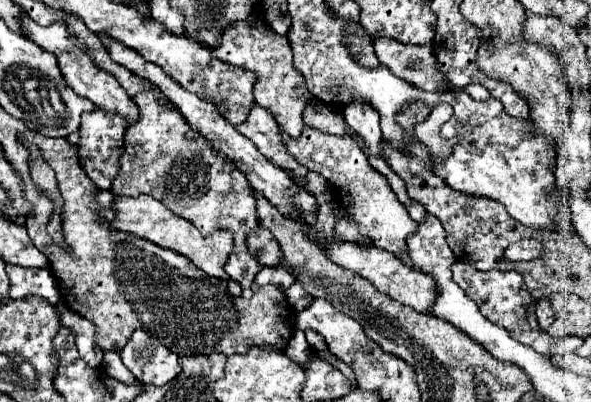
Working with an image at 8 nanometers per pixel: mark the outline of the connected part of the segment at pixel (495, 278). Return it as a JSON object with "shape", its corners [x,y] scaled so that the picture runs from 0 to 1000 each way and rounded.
{"shape":[[[782,649],[768,654],[765,679],[768,679],[765,684],[768,704],[775,704],[775,714],[782,714],[788,724],[788,734],[805,744],[816,784],[822,784],[822,794],[829,794],[843,813],[853,813],[856,823],[863,823],[863,833],[870,833],[870,843],[876,843],[880,853],[890,853],[890,858],[904,863],[907,873],[927,878],[927,883],[971,873],[968,843],[934,843],[931,833],[920,838],[920,828],[914,823],[910,799],[907,799],[907,744],[893,729],[880,679],[873,679],[873,674],[809,674],[799,659],[782,654]]]}

